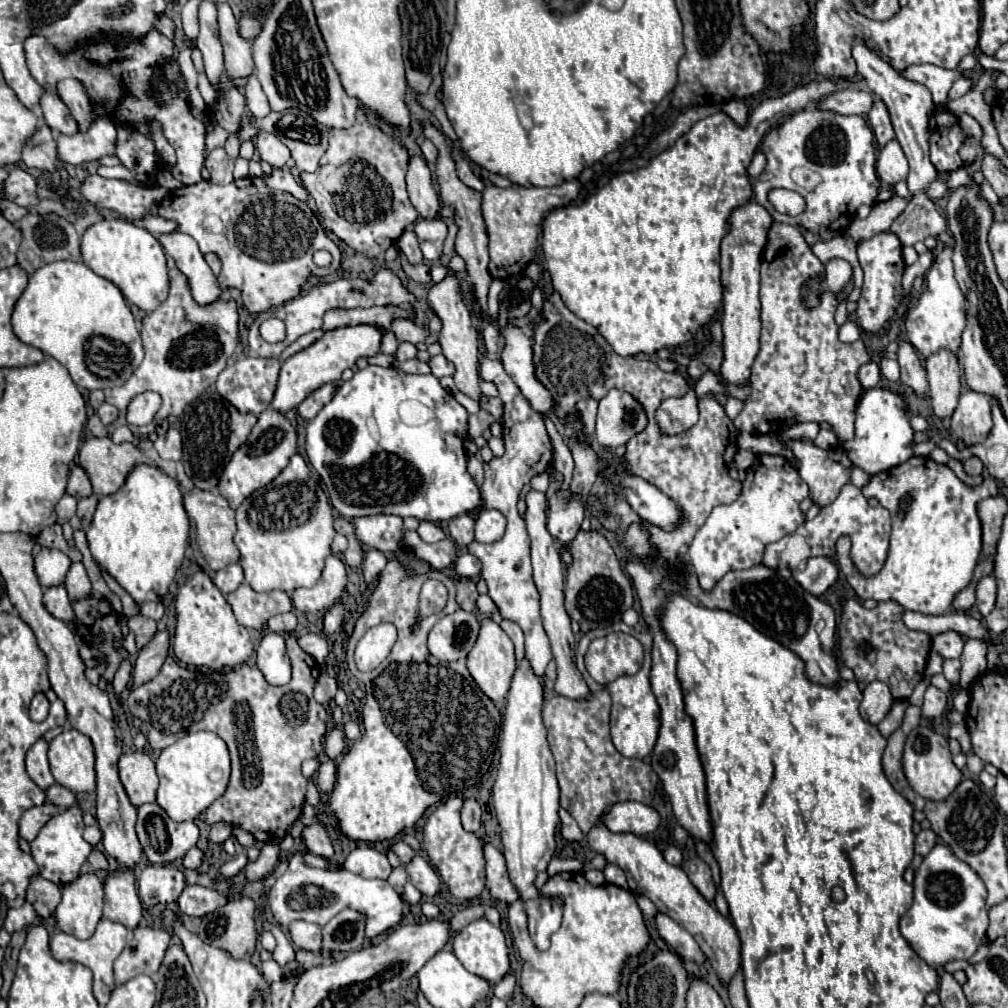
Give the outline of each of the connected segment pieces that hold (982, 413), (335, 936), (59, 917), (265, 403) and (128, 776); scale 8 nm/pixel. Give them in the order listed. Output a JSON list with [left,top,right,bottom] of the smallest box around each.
[[950,389,992,445],[322,909,366,955],[54,875,104,939],[216,357,280,415],[118,751,158,807]]

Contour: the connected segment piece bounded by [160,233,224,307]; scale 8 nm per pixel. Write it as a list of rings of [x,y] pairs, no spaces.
[[[170,233],[170,235],[162,235],[160,243],[162,243],[164,251],[176,259],[178,269],[186,275],[192,299],[198,305],[204,307],[222,297],[224,289],[220,287],[216,275],[204,261],[204,257],[192,237],[186,237],[184,233]]]

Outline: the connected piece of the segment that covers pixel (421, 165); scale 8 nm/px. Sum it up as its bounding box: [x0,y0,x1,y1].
[406,157,440,219]

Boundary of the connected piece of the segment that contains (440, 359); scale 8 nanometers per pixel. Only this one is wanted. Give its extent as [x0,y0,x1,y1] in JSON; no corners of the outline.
[428,355,454,379]

